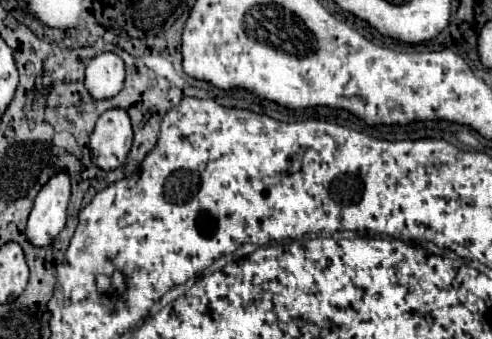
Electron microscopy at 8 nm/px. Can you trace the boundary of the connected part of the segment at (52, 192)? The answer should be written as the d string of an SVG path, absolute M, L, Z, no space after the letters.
M55 174L37 194L33 210L27 220L27 240L33 246L49 246L53 238L65 228L67 204L71 196L69 176Z

